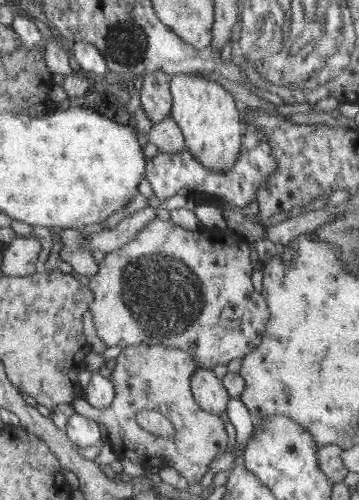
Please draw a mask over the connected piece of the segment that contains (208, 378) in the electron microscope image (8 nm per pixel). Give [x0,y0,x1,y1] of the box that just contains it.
[194,368,231,415]

